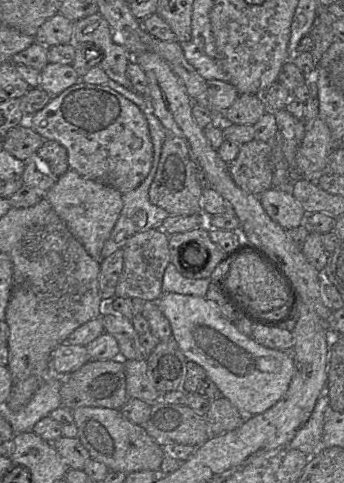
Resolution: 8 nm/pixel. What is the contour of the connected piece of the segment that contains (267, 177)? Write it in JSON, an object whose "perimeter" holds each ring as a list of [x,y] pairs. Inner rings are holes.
{"perimeter":[[[253,140],[241,145],[239,155],[229,164],[235,184],[255,196],[273,188],[270,155],[271,146],[266,142]]]}

